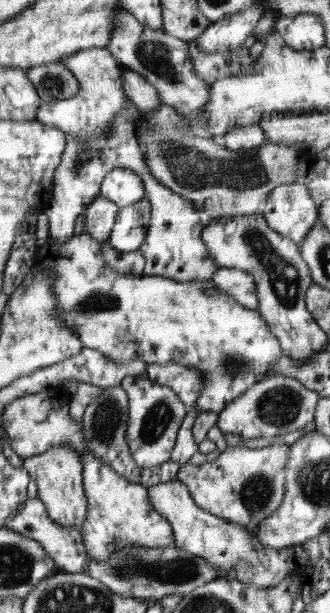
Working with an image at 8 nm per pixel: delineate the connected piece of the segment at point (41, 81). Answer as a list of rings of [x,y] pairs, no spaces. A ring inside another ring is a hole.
[[[63,62],[37,65],[26,74],[43,103],[51,104],[67,100],[80,91],[80,82]]]

